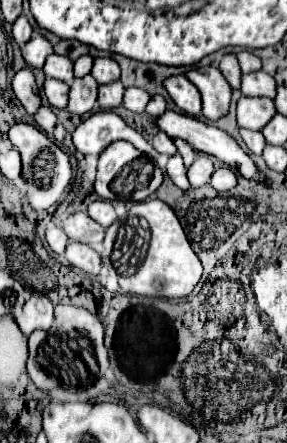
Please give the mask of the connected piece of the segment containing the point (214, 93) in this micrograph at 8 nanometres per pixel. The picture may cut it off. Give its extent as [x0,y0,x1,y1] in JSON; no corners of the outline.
[186,66,232,122]

